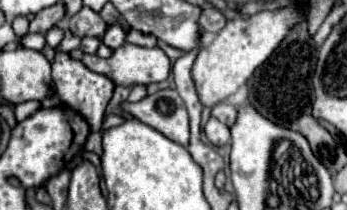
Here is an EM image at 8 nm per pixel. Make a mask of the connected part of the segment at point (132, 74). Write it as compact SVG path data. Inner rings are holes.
M125 43L123 47L115 49L109 59L99 59L97 55L83 55L79 49L71 51L71 55L75 59L81 59L91 71L107 75L117 85L137 85L137 83L149 85L149 83L159 83L159 81L165 81L169 77L169 73L171 73L171 61L169 61L169 57L165 55L165 51L161 47L151 47L149 49L149 47L139 47L139 45Z

